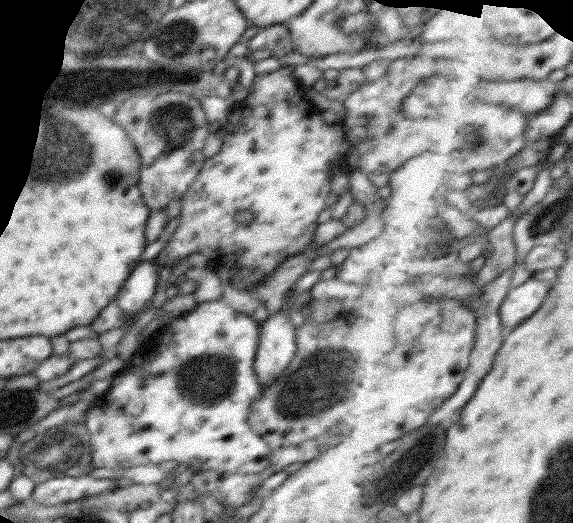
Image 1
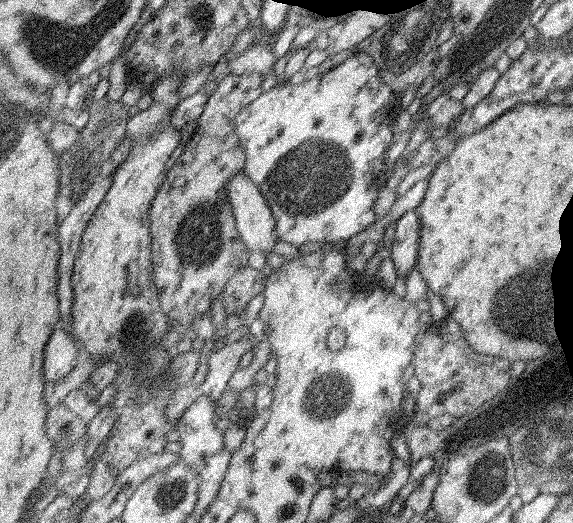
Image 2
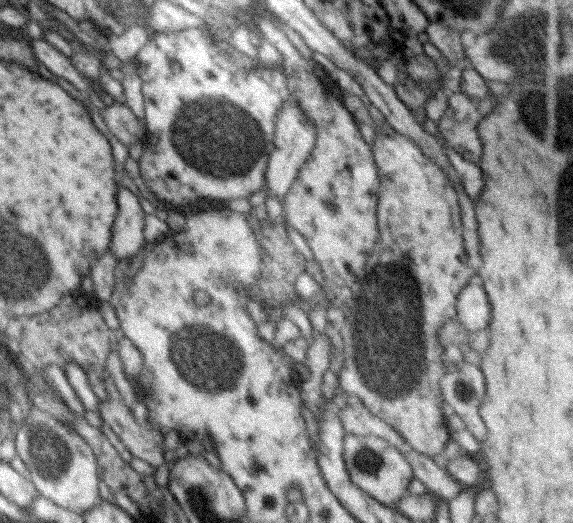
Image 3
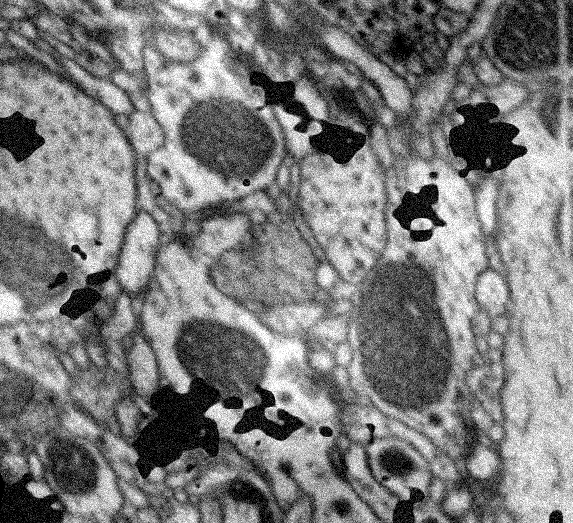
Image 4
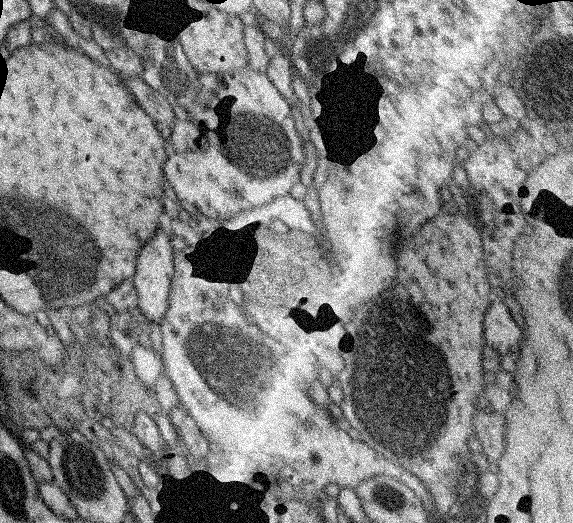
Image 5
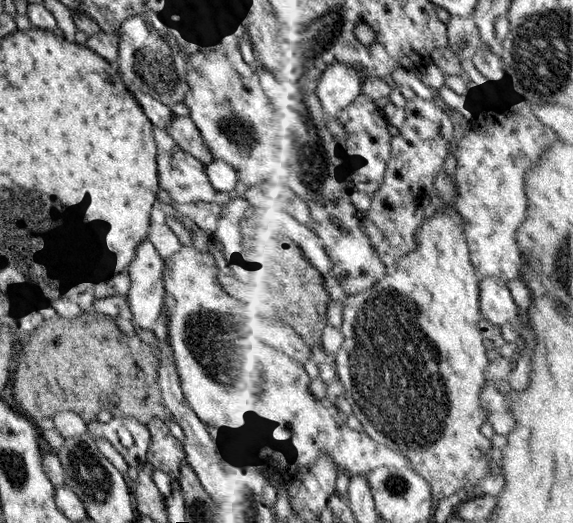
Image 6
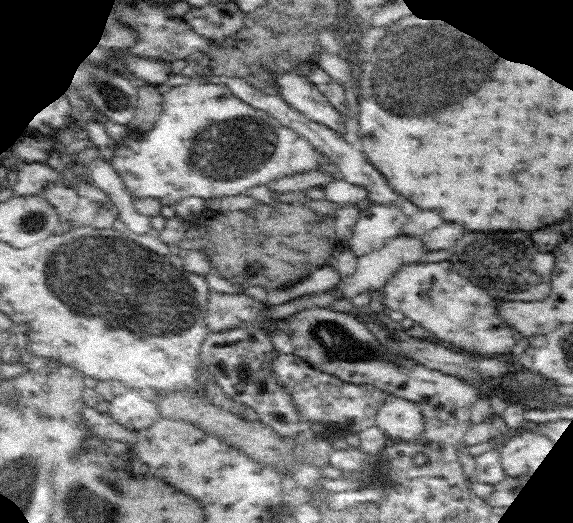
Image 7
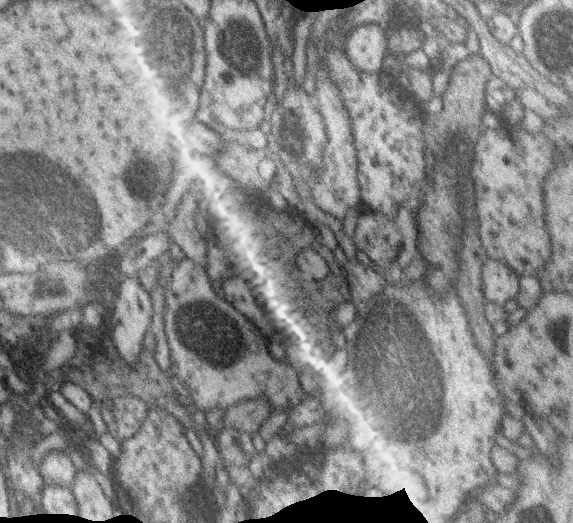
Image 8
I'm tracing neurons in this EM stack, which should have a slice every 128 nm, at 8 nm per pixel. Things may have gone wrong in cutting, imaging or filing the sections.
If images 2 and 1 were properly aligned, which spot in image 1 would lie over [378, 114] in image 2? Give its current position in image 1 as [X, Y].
[116, 402]

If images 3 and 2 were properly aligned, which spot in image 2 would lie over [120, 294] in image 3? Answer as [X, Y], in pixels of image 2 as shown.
[411, 333]

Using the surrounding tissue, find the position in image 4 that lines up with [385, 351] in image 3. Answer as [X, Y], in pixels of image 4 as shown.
[404, 347]

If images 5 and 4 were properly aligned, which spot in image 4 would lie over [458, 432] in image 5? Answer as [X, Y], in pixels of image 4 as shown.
[458, 393]

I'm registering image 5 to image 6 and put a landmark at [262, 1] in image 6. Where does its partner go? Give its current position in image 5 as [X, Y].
[283, 17]

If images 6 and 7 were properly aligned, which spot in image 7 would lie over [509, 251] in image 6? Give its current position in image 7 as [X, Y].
[159, 449]

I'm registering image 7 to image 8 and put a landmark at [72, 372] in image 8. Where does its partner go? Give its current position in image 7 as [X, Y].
[276, 8]

